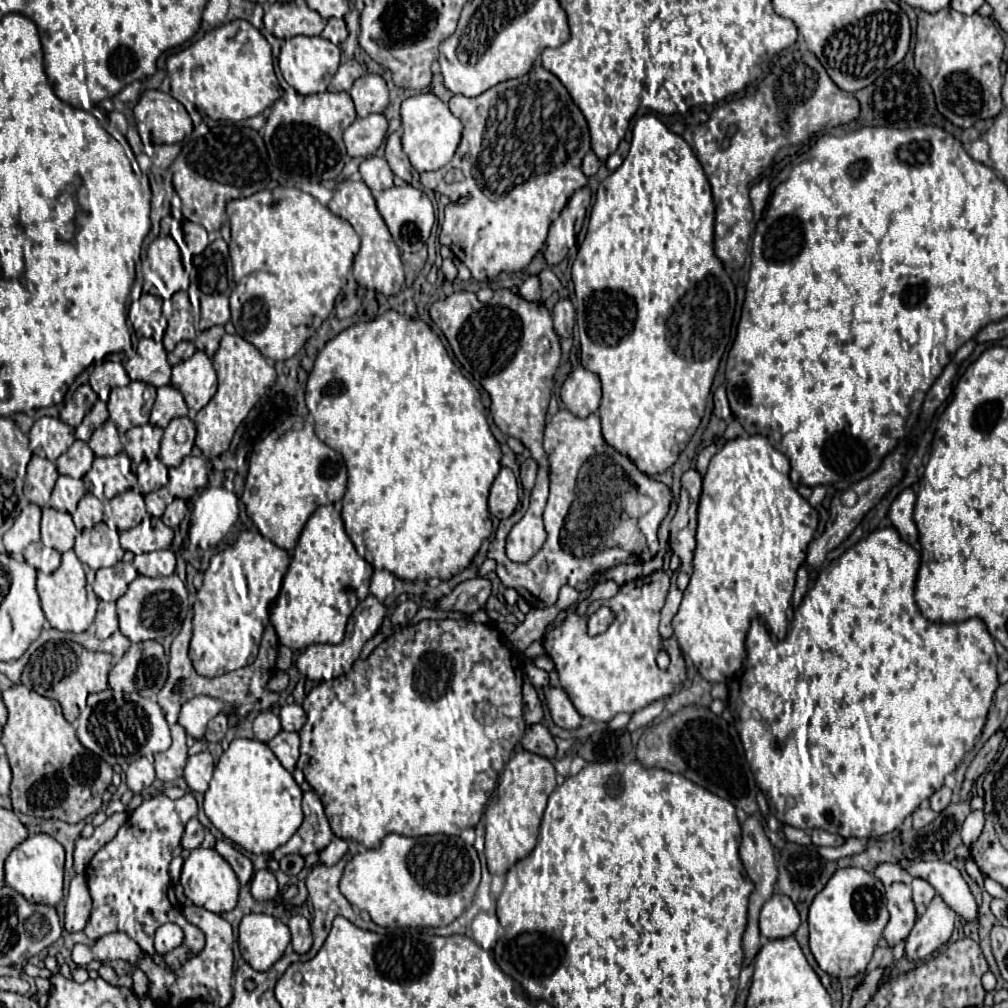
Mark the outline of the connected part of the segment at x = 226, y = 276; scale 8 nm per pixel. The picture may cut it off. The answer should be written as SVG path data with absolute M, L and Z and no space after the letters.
M216 237L208 243L208 247L194 257L192 269L196 269L196 283L200 289L200 329L210 329L214 325L226 325L230 321L230 305L228 297L232 291L232 263L228 255L228 245L222 237Z

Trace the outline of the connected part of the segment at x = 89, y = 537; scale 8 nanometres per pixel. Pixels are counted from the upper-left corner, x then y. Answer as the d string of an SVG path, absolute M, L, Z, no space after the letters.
M104 522L80 533L74 545L74 553L94 571L100 567L112 567L124 555L118 543L118 531L106 527Z

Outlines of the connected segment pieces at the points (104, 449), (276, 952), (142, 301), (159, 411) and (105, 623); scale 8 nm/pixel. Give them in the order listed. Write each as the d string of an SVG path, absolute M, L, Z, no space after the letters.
M110 419L94 431L88 445L94 451L94 455L98 455L98 457L112 457L112 455L118 455L122 451L120 435L116 431L116 425Z
M250 913L240 923L238 947L244 961L256 971L268 971L290 943L288 925L272 915Z
M143 293L133 302L128 311L128 319L139 337L162 341L167 320L162 315L161 300L149 293Z
M172 385L160 387L156 401L154 401L154 407L152 407L150 423L164 429L172 419L186 417L186 415L188 415L188 407L186 407L182 393L178 389L174 389Z
M100 601L98 613L96 613L96 635L98 635L98 639L108 639L114 631L118 631L116 603Z

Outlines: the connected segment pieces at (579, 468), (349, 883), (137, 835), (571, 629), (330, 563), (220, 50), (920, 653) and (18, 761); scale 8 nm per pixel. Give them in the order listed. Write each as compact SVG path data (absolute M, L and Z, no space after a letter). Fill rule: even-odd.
M560 409L544 429L544 451L550 467L550 497L544 509L548 533L542 549L528 563L508 563L504 541L511 528L524 515L526 502L508 519L502 520L488 557L496 561L496 573L504 587L514 587L532 607L546 609L558 599L560 587L570 585L584 593L592 585L592 575L604 573L618 563L630 563L626 551L614 545L612 531L622 515L622 487L628 487L632 463L604 441L598 415L580 419ZM610 543L610 545L604 545Z
M390 833L382 839L378 849L358 853L348 861L340 881L340 891L354 907L368 911L372 921L380 927L444 927L470 907L478 883L480 873L474 871L474 863L460 837L404 837L398 833Z
M158 793L136 807L128 821L120 827L116 837L108 841L88 863L86 879L92 897L92 915L84 933L88 939L96 941L106 933L126 933L134 939L140 949L154 955L154 933L164 923L176 923L184 931L184 945L176 947L168 955L156 955L156 963L168 963L168 967L178 969L190 955L196 955L204 947L202 931L194 927L184 915L182 905L176 901L174 887L168 875L168 865L172 861L172 849L180 845L184 825L198 811L192 793L172 801Z
M662 569L648 577L638 577L636 581L622 585L612 599L592 601L584 617L576 617L570 609L564 623L546 635L546 653L556 663L560 685L582 717L606 723L618 713L634 713L672 695L674 689L684 683L686 669L682 659L674 659L666 671L656 665L656 655L670 643L662 639L658 631L660 609L666 601L668 585L670 577ZM600 605L612 609L614 621L606 633L590 637L588 619Z
M322 505L314 511L314 515L308 519L298 545L294 547L294 555L290 561L290 567L284 575L282 587L278 597L272 603L270 609L270 623L276 629L278 641L292 651L302 651L308 645L314 643L340 643L344 639L346 621L354 607L368 597L368 585L370 585L372 565L366 563L354 549L350 537L344 531L344 523L340 513L334 509L334 505Z
M246 20L232 21L208 31L195 44L167 58L166 69L172 85L170 95L182 105L183 101L188 99L198 109L202 119L204 117L210 117L212 121L247 119L243 126L260 130L266 122L264 115L260 113L266 107L270 107L276 99L280 99L280 85L274 72L273 61L270 43L256 27ZM190 75L194 77L192 87L188 81Z
M886 527L870 533L854 547L850 547L844 555L840 555L834 563L830 563L826 569L820 571L818 579L814 581L814 587L808 591L798 611L794 613L792 631L784 641L778 641L772 633L768 633L764 623L760 623L758 619L752 621L746 639L748 657L740 671L738 695L730 699L730 711L734 715L734 725L740 733L742 745L746 749L746 759L750 763L750 769L754 771L756 783L764 791L770 811L778 817L782 825L802 827L804 831L820 827L830 833L838 833L844 839L848 837L878 839L894 831L924 799L928 799L934 791L938 791L944 785L944 777L958 767L964 753L974 747L974 739L982 733L988 707L998 687L998 675L996 675L998 655L994 639L986 631L982 619L966 619L962 623L946 625L946 623L930 623L926 617L922 617L922 613L914 603L914 583L918 567L920 567L920 553L914 551L908 543L904 543L894 527ZM814 767L828 767L828 791L822 789L822 783L818 783Z
M14 685L2 693L6 709L8 709L8 723L4 725L2 745L6 749L10 767L12 767L12 785L10 785L10 799L14 811L20 811L28 817L38 821L44 819L62 819L68 823L78 823L88 815L96 813L102 807L102 795L112 783L112 767L86 747L76 737L74 727L64 719L62 707L58 701L38 695L34 689L26 685Z

